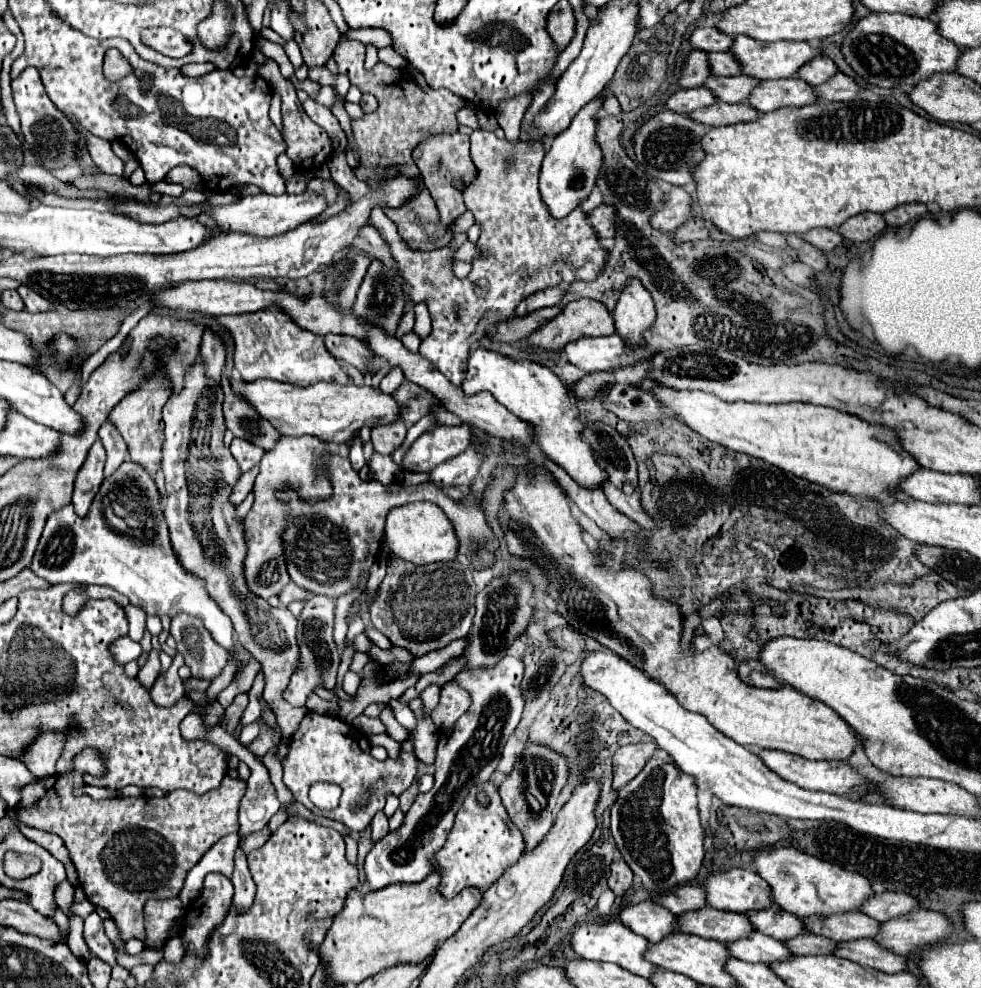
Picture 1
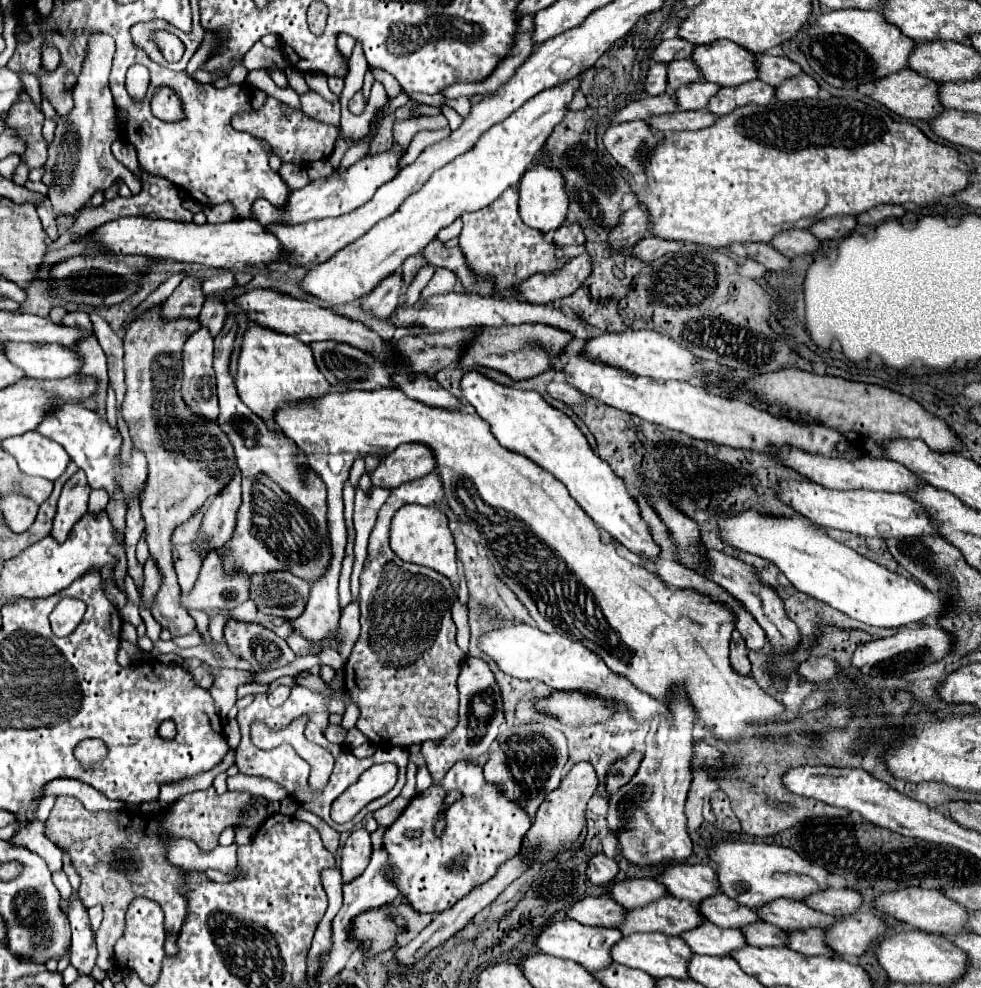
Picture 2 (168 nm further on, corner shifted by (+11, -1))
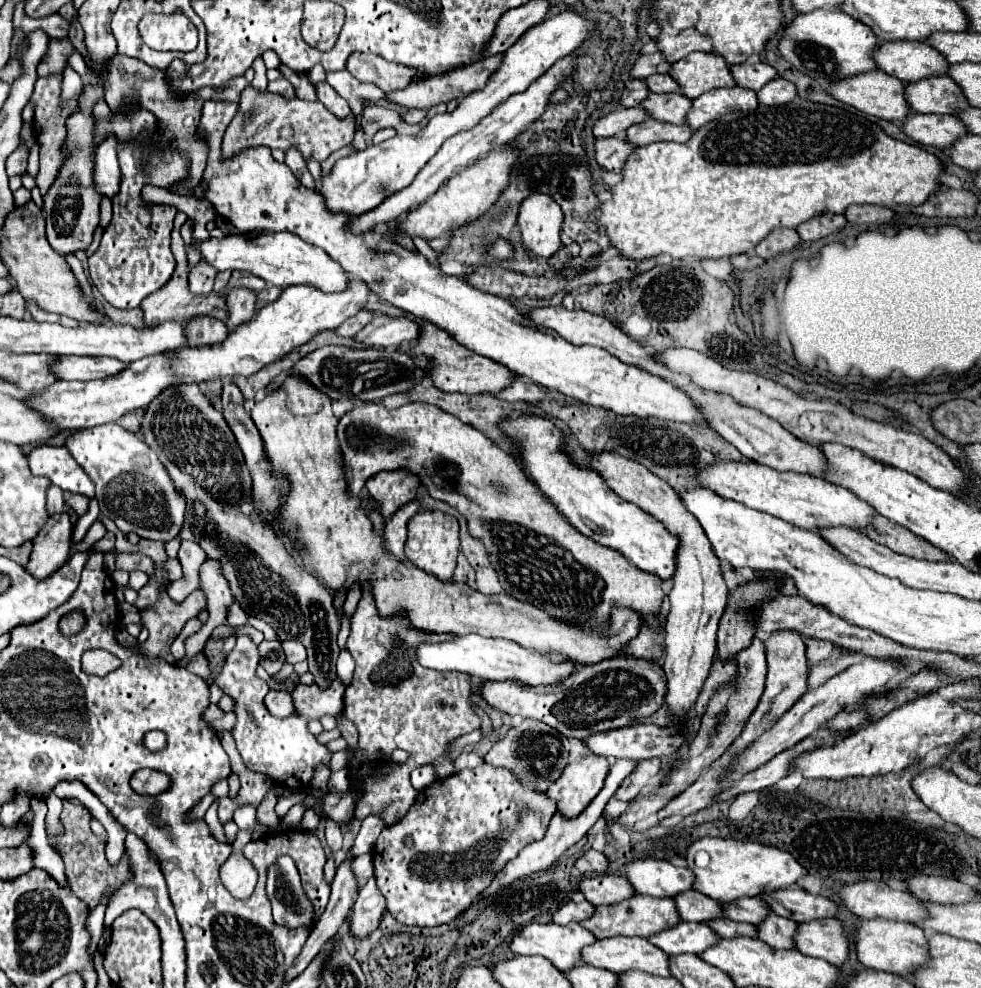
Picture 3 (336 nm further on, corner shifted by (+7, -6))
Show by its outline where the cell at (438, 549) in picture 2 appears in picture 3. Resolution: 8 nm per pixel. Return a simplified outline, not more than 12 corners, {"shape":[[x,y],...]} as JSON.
{"shape":[[424,510],[408,522],[404,554],[420,570],[452,580],[458,520]]}

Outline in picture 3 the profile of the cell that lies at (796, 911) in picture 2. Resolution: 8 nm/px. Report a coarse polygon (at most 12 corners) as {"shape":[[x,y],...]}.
{"shape":[[760,898],[722,904],[724,918],[756,924],[770,914]]}

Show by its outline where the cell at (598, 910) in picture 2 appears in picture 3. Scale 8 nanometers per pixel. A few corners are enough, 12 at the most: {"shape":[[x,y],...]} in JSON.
{"shape":[[586,900],[566,902],[552,914],[554,924],[582,922],[594,906]]}

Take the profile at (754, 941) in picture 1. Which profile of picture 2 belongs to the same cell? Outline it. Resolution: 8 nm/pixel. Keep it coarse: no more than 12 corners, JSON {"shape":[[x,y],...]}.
{"shape":[[710,921],[686,931],[682,939],[694,953],[726,957],[746,947],[740,929]]}

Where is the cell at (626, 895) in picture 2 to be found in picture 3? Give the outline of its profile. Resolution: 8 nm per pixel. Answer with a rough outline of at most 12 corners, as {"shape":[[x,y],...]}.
{"shape":[[582,876],[578,892],[594,906],[636,894],[626,878]]}

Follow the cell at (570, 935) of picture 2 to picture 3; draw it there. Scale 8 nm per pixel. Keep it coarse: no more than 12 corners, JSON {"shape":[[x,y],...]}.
{"shape":[[532,922],[510,942],[514,954],[540,954],[558,970],[582,964],[596,938],[580,924]]}

